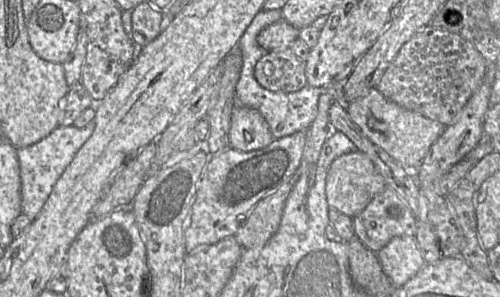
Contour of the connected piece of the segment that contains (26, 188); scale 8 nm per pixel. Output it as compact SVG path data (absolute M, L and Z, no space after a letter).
M95 121L85 127L57 126L45 138L27 147L17 149L21 180L21 212L32 221L39 214L54 184L60 178L76 153L95 129Z

